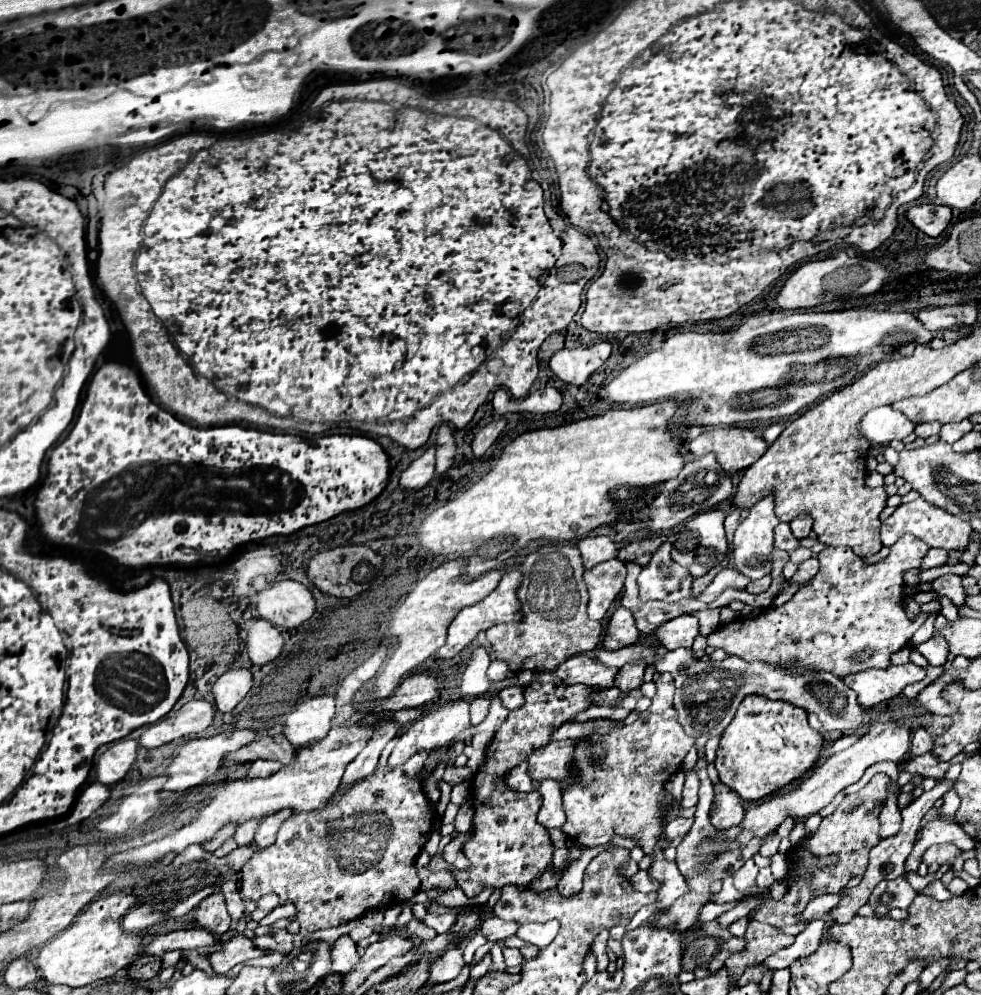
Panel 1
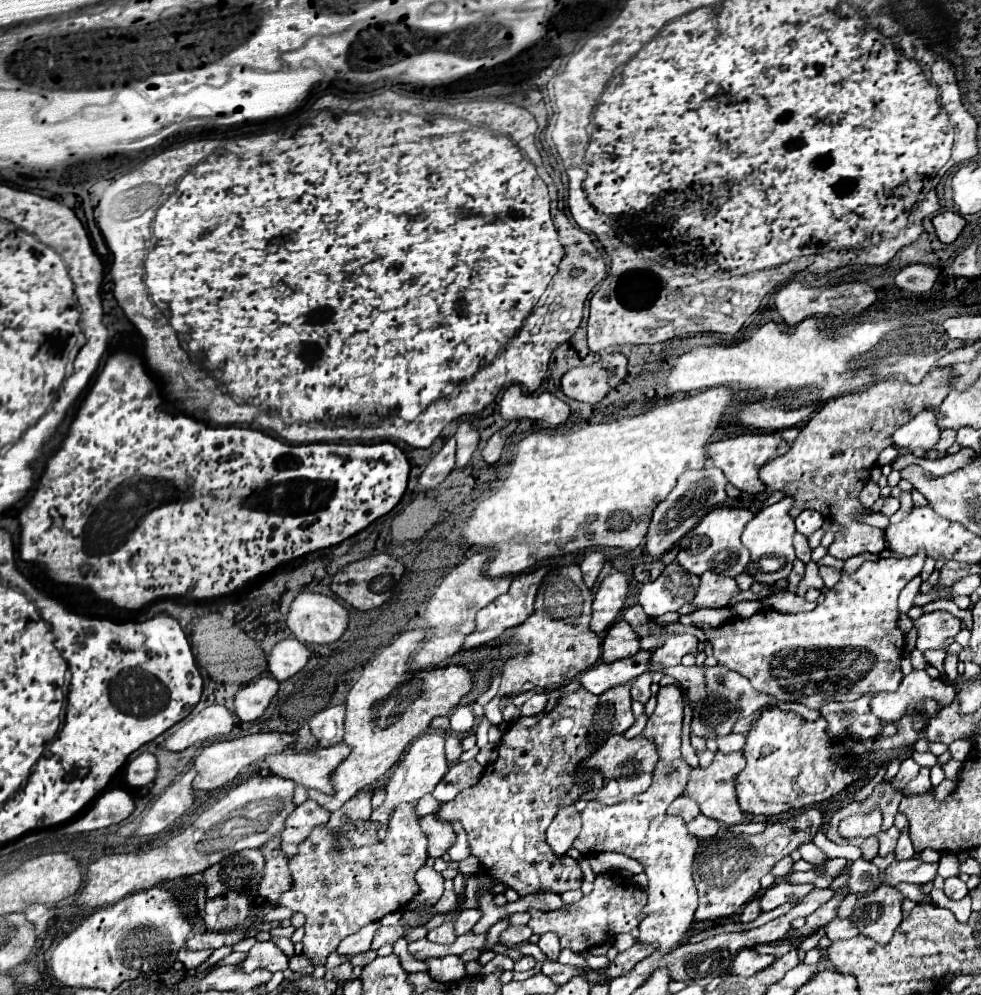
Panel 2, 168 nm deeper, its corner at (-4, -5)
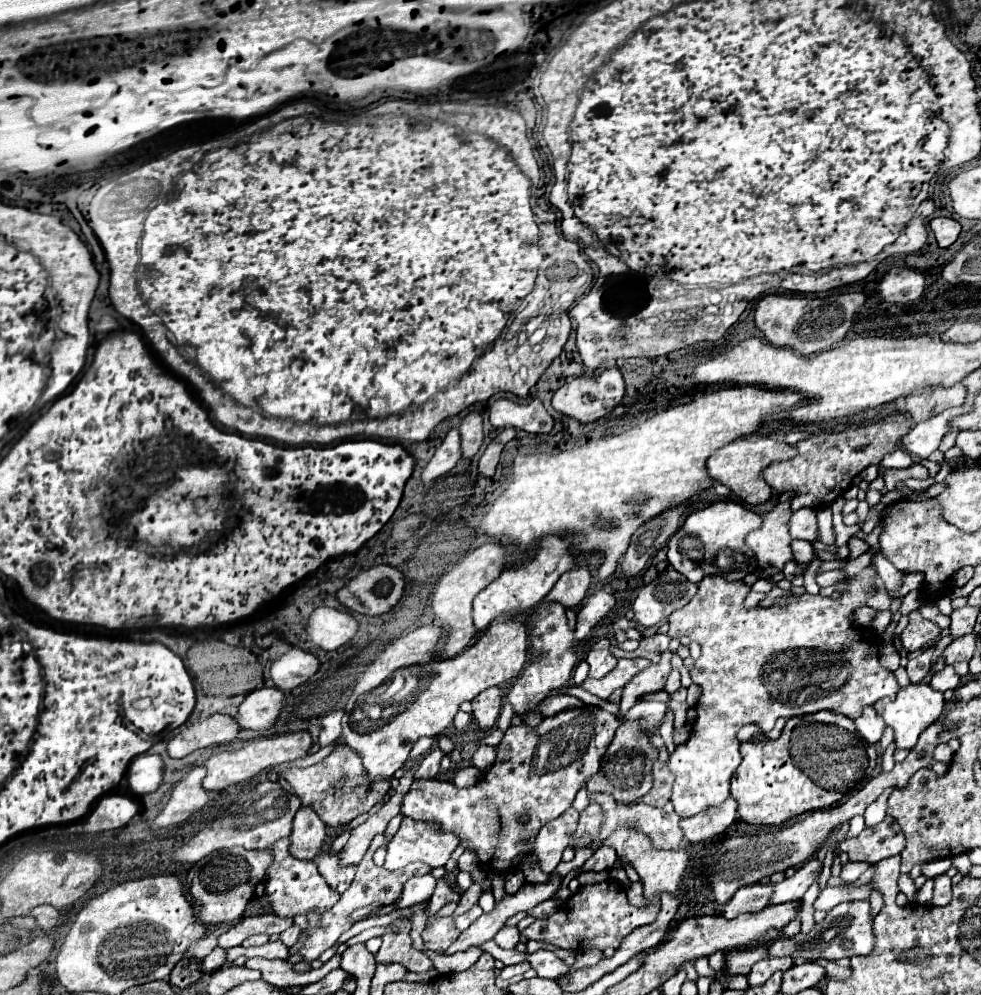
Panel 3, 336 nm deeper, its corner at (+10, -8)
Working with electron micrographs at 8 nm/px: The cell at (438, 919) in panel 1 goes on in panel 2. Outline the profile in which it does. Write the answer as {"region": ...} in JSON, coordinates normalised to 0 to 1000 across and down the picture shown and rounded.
{"region":[[[471,915],[469,921],[467,921],[467,925],[463,927],[465,941],[475,939],[487,927],[487,923],[489,923],[489,915]]]}

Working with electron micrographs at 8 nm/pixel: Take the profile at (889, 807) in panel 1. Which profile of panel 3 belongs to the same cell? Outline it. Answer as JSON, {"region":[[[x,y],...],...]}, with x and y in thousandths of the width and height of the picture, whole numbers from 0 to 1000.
{"region":[[[862,867],[856,881],[858,881],[860,885],[873,885],[887,870],[885,867]]]}

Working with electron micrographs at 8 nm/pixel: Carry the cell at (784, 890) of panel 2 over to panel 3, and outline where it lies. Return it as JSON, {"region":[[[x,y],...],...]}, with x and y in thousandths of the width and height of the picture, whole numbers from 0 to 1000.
{"region":[[[834,863],[822,865],[807,881],[799,883],[797,887],[793,887],[789,891],[787,908],[793,910],[793,908],[807,906],[807,904],[815,904],[824,895],[824,891],[832,885],[836,875],[838,875],[838,865],[834,865]]]}

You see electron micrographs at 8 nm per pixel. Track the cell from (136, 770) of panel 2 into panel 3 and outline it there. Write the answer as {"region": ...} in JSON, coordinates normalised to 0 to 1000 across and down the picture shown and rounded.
{"region":[[[151,757],[139,761],[128,777],[130,789],[139,799],[157,797],[165,787],[165,779],[167,779],[167,765],[163,763],[163,759]]]}

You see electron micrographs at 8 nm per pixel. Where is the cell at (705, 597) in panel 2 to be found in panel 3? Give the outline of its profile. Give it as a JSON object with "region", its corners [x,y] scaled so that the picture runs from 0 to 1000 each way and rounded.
{"region":[[[883,570],[879,576],[866,580],[862,584],[866,594],[860,596],[854,604],[838,598],[818,596],[799,600],[799,610],[785,608],[767,612],[760,612],[757,606],[765,595],[765,589],[756,584],[740,584],[736,578],[726,578],[712,586],[712,596],[699,610],[687,614],[681,620],[683,642],[701,640],[712,644],[716,650],[716,658],[707,664],[703,674],[705,684],[716,692],[716,698],[709,707],[712,721],[701,745],[689,749],[687,757],[683,759],[683,773],[689,777],[683,805],[687,807],[687,813],[693,821],[705,821],[724,809],[734,809],[740,801],[744,801],[744,783],[754,769],[754,745],[750,743],[754,731],[769,727],[777,735],[785,735],[793,721],[805,723],[838,713],[873,723],[879,719],[883,709],[891,709],[899,701],[911,703],[915,698],[917,688],[911,676],[897,670],[893,650],[885,638],[879,638],[881,646],[875,642],[877,632],[869,622],[871,614],[883,608],[883,604],[893,596],[893,588],[889,586],[893,578],[895,576],[891,570]]]}

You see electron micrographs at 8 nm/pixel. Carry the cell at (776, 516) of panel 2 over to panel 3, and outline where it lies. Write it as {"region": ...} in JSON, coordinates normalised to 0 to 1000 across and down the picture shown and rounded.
{"region":[[[805,504],[793,506],[785,516],[779,518],[779,528],[760,540],[762,550],[771,556],[773,578],[785,582],[789,576],[797,574],[799,566],[809,560],[807,540],[803,536],[805,526]]]}

